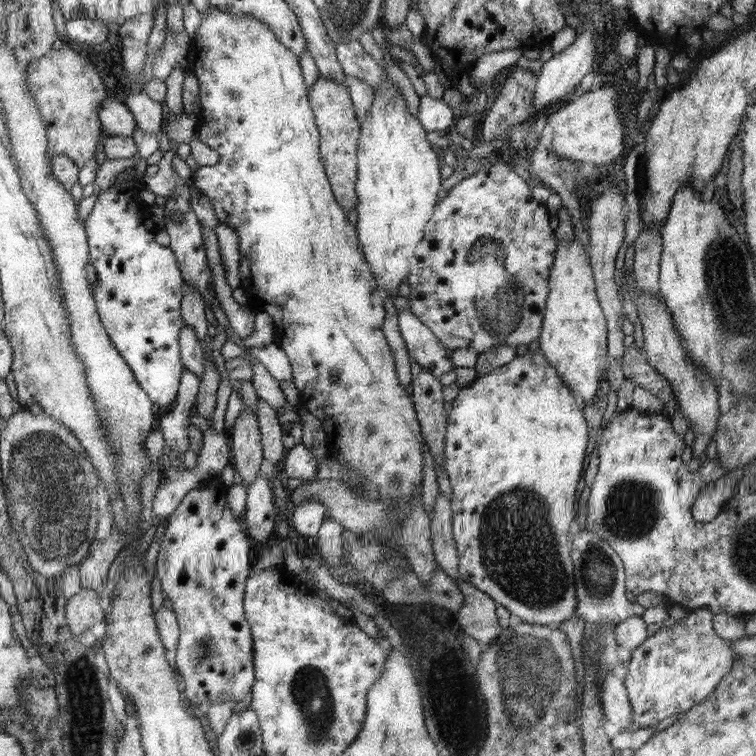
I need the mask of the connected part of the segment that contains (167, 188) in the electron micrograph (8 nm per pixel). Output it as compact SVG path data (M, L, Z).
M170 141L170 149L159 161L159 171L154 177L144 176L143 182L146 182L146 191L159 195L163 198L169 197L177 186L185 186L185 180L172 168L172 157L177 152L178 144Z

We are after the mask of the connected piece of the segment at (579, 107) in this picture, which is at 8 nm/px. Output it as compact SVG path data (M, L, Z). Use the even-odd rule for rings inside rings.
M600 88L594 92L582 92L575 95L565 106L552 113L547 118L547 125L552 126L552 151L559 158L567 158L568 161L578 162L580 164L592 164L596 167L611 166L612 160L618 158L624 150L624 126L616 110L616 92L614 88Z

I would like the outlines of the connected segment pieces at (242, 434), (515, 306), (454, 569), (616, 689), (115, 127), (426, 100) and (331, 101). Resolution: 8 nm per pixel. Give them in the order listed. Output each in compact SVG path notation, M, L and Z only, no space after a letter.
M244 408L228 432L232 467L242 476L242 486L248 489L262 472L261 464L265 460L260 418L251 408Z
M496 155L494 159L481 168L479 172L462 179L460 183L454 185L446 198L438 204L435 213L422 230L422 238L416 245L416 250L412 259L409 260L410 272L407 277L409 284L408 296L410 311L412 311L437 337L447 349L457 348L474 349L479 354L490 350L492 346L508 344L514 346L519 351L524 350L534 340L541 336L541 326L544 322L544 310L546 310L546 300L550 294L550 267L557 258L558 238L554 236L554 228L550 226L550 212L546 208L546 202L538 202L538 194L534 194L534 187L522 174L516 174L513 168L509 167L507 161Z
M442 493L429 514L431 520L431 541L438 567L452 578L459 577L459 558L453 537L451 502Z
M626 664L624 668L616 668L614 672L606 674L602 685L599 688L599 694L601 695L602 711L604 711L604 719L606 719L606 726L604 726L606 734L610 738L614 738L619 732L624 730L630 730L631 722L634 720L634 711L632 711L632 704L629 701L626 685L624 685L624 670L626 670Z
M106 98L102 106L98 108L101 117L102 128L109 135L131 136L136 132L137 122L130 109L116 98Z
M428 94L419 96L416 118L422 123L424 130L448 131L453 128L454 111L444 99L435 99Z
M322 76L317 77L314 85L309 87L309 105L313 110L315 123L319 128L319 153L322 165L330 184L333 195L341 206L348 212L357 209L360 198L357 195L357 146L360 144L361 127L357 118L356 107L353 105L352 95L345 83L330 80Z

